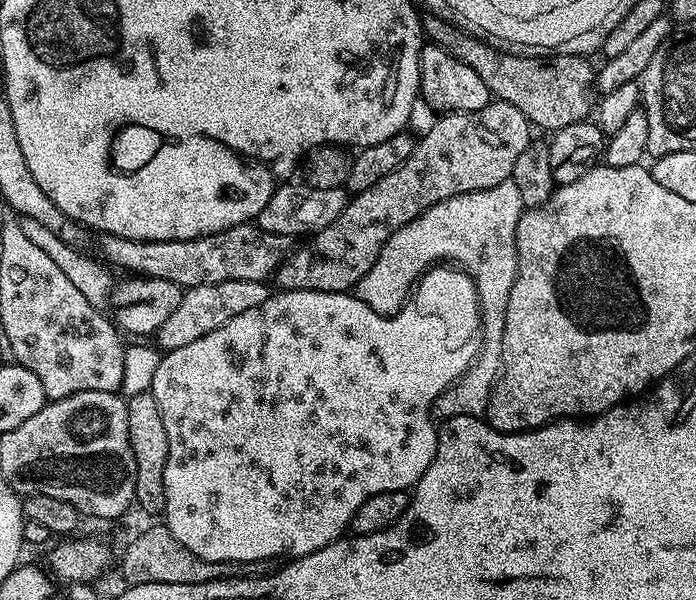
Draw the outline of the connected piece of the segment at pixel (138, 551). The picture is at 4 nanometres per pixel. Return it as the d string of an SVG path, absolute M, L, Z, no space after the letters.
M166 526L148 528L140 532L124 548L124 557L120 560L120 572L124 575L123 583L145 584L146 582L170 582L171 584L205 584L211 580L227 580L245 576L269 576L275 572L278 564L275 560L255 560L245 564L230 562L210 562L198 558L194 550L186 550Z

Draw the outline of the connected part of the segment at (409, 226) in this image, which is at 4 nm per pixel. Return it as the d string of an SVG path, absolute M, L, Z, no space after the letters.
M511 178L498 182L498 186L490 186L490 190L474 190L446 198L446 202L430 206L430 210L399 228L382 246L374 266L356 284L355 296L366 302L370 310L380 316L395 316L404 307L416 281L437 262L451 262L475 280L480 300L482 347L467 372L436 399L434 412L440 418L485 415L500 375L506 302L516 277L516 231L523 211L518 186L514 186Z

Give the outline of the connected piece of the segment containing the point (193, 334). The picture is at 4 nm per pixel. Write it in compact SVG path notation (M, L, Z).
M231 280L187 289L182 302L178 302L178 310L174 310L174 314L170 314L170 318L154 333L155 343L164 350L187 346L189 342L202 338L202 334L218 330L218 326L230 322L230 318L242 314L245 310L254 310L254 306L262 306L262 302L266 302L270 294L268 286L262 280Z

